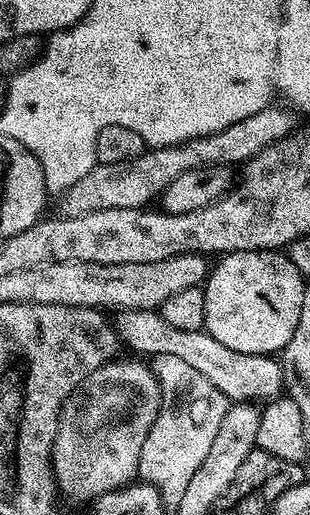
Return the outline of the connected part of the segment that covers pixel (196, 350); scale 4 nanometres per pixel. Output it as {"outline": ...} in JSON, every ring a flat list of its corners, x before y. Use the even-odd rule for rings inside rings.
{"outline":[[120,310,114,318,117,339,133,350,133,355,155,356,157,358,177,358,190,364,197,372,202,372,233,403,255,403,257,400,271,400,281,393,284,384,284,371,275,357,267,354,247,354,234,352,226,344,218,344,214,336,204,330,185,332,183,328,173,328,166,324,161,314,154,310]]}

